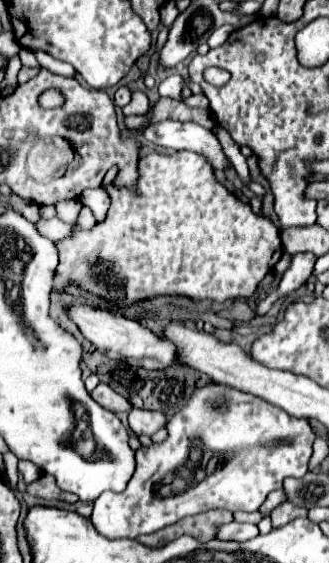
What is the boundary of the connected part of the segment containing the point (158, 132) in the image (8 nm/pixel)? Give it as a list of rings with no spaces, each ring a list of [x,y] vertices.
[[[159,121],[151,127],[145,129],[145,139],[167,147],[167,149],[175,149],[175,151],[197,151],[209,157],[211,165],[215,169],[225,169],[229,167],[229,161],[217,141],[217,137],[213,135],[213,131],[203,129],[197,123],[181,123],[181,121]]]

